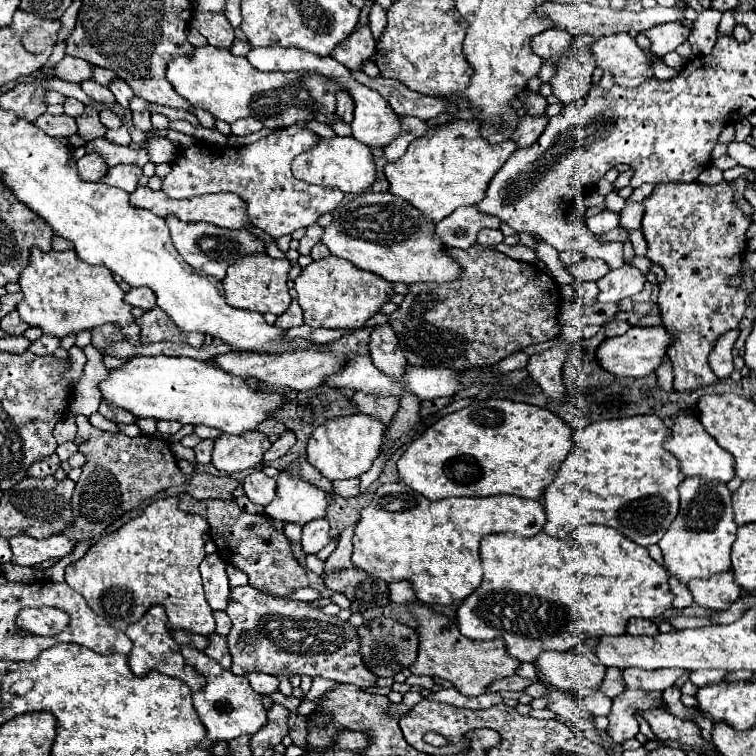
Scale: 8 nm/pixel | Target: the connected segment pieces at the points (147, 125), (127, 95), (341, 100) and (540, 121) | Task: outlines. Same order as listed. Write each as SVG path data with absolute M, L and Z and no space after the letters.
M134 112L134 126L138 128L138 130L142 130L142 132L148 132L148 130L152 130L152 122L150 122L150 112Z
M114 78L114 80L108 84L108 88L110 88L112 94L118 98L118 104L120 104L122 108L128 108L130 98L134 96L134 92L130 90L130 86L126 86L126 82L122 82L122 78Z
M336 94L336 116L342 120L342 122L346 122L346 124L350 124L352 122L352 110L354 110L354 104L350 102L350 98L346 98L346 94Z
M524 116L520 120L520 126L514 132L514 138L512 140L518 144L518 148L528 148L528 146L532 146L538 140L538 136L544 132L546 124L548 124L548 118L546 116L542 116L542 118Z

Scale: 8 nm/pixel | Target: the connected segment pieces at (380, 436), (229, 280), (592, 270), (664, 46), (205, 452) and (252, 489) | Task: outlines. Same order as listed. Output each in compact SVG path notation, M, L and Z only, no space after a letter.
M366 414L332 418L330 422L324 422L322 426L318 426L310 436L306 458L328 480L358 478L366 470L370 470L374 458L380 454L382 440L384 440L384 428L376 418L368 418Z
M250 254L250 256L240 258L238 262L234 262L228 268L226 278L222 280L224 292L226 292L226 302L234 308L254 310L260 314L266 314L266 312L272 312L276 316L284 314L292 300L288 294L288 286L286 286L290 268L292 268L292 264L286 258L274 260L268 254Z
M582 258L580 262L572 264L568 270L576 276L576 280L592 280L592 282L600 280L610 272L604 260L594 260L594 258Z
M666 22L644 30L642 34L650 40L650 52L654 52L656 56L664 56L688 40L690 28L682 26L680 22Z
M200 440L200 444L198 444L198 446L194 446L198 466L206 466L206 464L210 464L212 448L214 448L214 440Z
M252 472L246 476L246 480L242 482L246 496L260 506L268 506L274 496L276 496L276 480L266 476L264 472Z

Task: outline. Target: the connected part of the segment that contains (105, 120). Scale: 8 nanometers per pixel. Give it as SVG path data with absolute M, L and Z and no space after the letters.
M103 110L99 113L100 121L108 129L116 129L122 125L122 120L110 110Z

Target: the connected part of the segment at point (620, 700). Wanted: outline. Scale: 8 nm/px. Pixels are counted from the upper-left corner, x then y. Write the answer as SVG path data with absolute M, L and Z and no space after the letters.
M626 690L624 694L614 698L612 712L608 714L608 728L606 734L614 742L624 742L628 738L634 738L638 734L638 722L634 720L636 708L654 708L662 700L662 694L642 694L638 690Z

